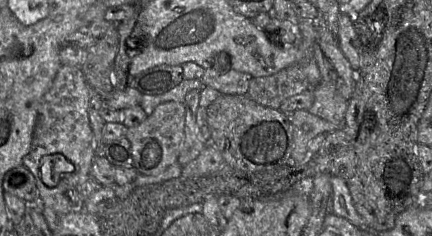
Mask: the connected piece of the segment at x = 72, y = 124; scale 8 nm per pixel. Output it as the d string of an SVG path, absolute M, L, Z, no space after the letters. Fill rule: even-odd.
M61 65L61 67L59 68L59 70L58 70L58 72L57 72L57 74L56 74L56 76L53 80L52 86L46 92L46 94L42 97L42 100L41 100L41 103L40 103L39 109L38 109L38 115L37 115L37 120L36 120L34 132L33 132L31 149L30 149L29 153L23 158L23 164L31 171L31 173L35 177L37 188L39 190L38 202L41 206L41 210L42 210L43 204L52 203L52 201L55 199L55 196L60 196L62 194L65 194L69 188L76 187L79 183L84 182L89 176L91 176L91 167L92 167L92 164L93 164L94 157L98 153L99 145L98 145L98 142L95 140L95 137L94 137L94 134L93 134L93 131L92 131L92 128L91 128L91 125L90 125L89 104L90 104L90 86L86 82L86 79L85 79L84 74L81 70L81 67ZM54 153L61 153L61 154L65 155L72 163L74 163L75 167L74 167L74 171L72 171L71 173L67 173L66 176L64 176L56 186L50 187L47 184L45 184L43 179L42 179L41 159L45 155L50 155L50 154L54 154Z

